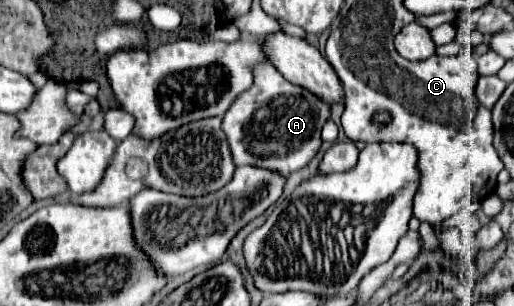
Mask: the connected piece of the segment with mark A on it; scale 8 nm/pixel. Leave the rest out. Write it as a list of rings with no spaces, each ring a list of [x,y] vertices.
[[[260,63],[258,67],[254,67],[254,85],[248,91],[244,91],[224,115],[222,131],[228,137],[236,165],[248,163],[248,165],[258,165],[258,167],[266,167],[272,171],[280,171],[282,175],[290,175],[292,171],[302,169],[318,153],[322,145],[320,131],[322,131],[322,125],[328,121],[328,117],[330,117],[330,107],[322,103],[322,99],[286,81],[280,75],[280,71],[274,69],[272,65]]]

